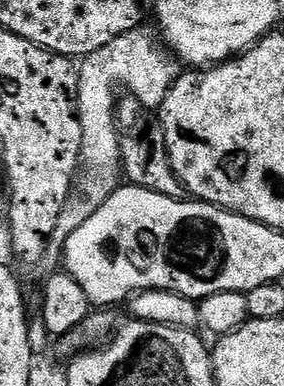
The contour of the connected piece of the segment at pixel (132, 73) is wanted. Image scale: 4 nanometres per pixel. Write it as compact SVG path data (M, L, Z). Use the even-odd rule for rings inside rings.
M139 27L112 39L108 47L100 47L100 51L85 57L78 69L78 118L82 128L81 164L94 177L89 179L88 187L84 191L86 201L71 199L67 201L64 211L60 211L60 219L56 219L56 231L52 231L49 241L46 242L47 266L54 265L57 261L59 264L63 260L64 246L72 231L76 231L80 223L87 221L99 205L107 201L111 193L119 188L122 160L118 146L118 128L114 122L114 88L123 85L126 88L123 90L129 96L140 99L140 103L157 110L180 76L179 62L163 48L155 34L154 38L144 30L145 28Z

